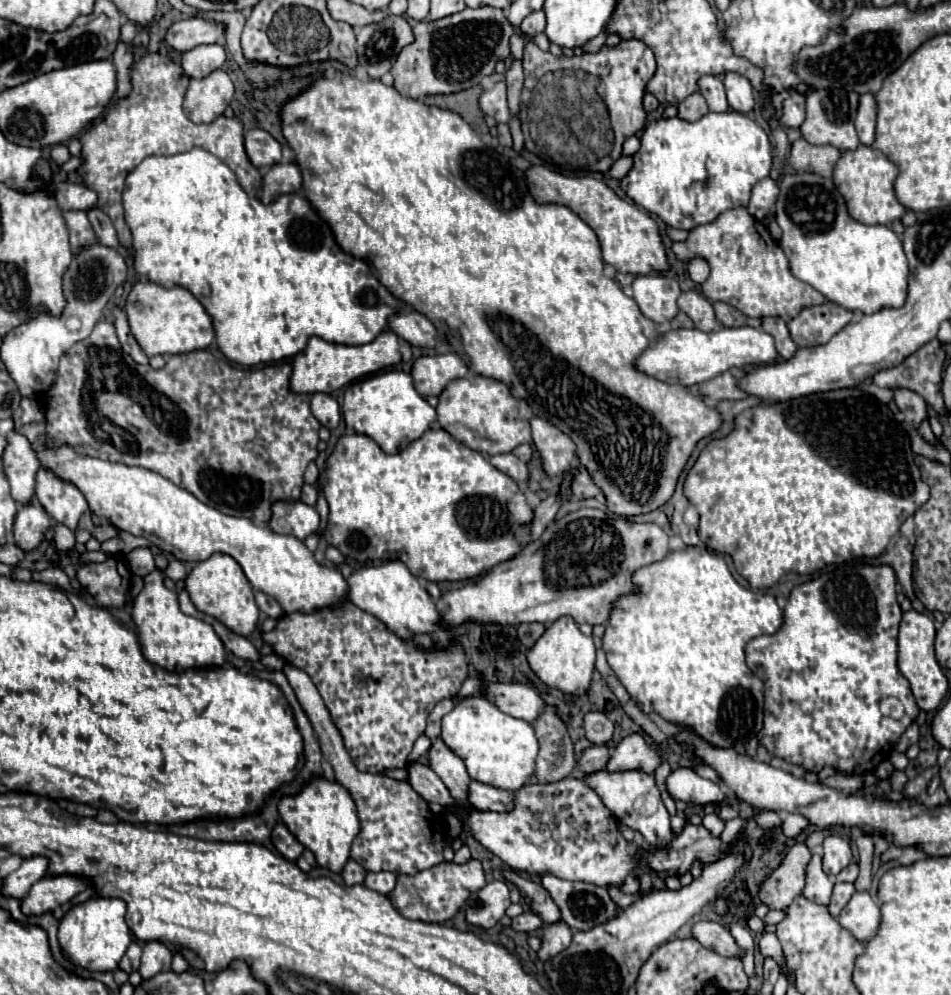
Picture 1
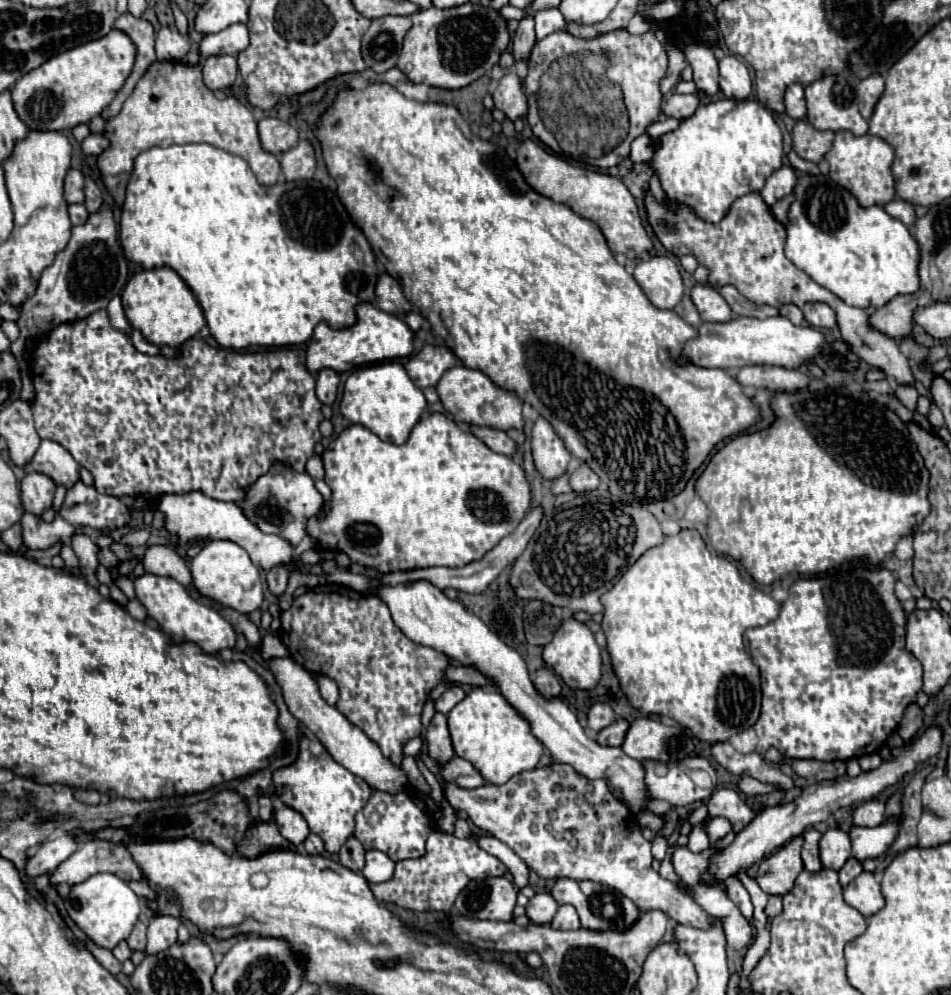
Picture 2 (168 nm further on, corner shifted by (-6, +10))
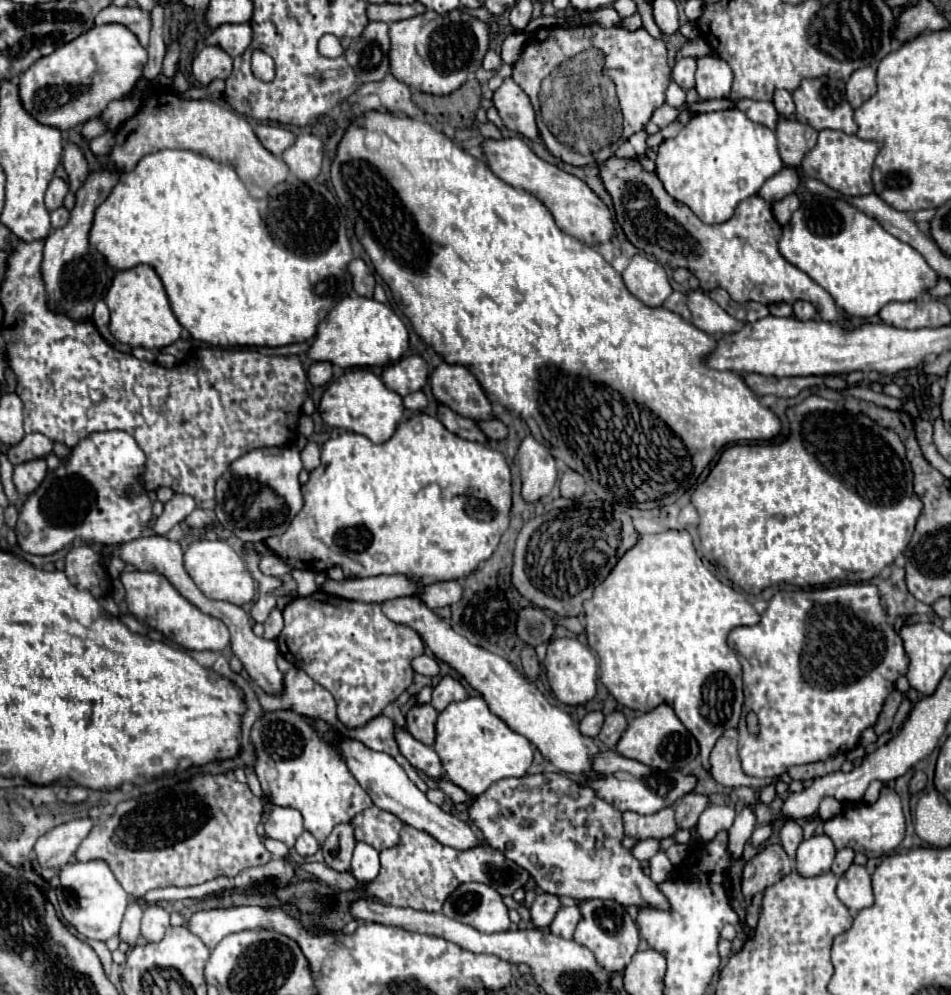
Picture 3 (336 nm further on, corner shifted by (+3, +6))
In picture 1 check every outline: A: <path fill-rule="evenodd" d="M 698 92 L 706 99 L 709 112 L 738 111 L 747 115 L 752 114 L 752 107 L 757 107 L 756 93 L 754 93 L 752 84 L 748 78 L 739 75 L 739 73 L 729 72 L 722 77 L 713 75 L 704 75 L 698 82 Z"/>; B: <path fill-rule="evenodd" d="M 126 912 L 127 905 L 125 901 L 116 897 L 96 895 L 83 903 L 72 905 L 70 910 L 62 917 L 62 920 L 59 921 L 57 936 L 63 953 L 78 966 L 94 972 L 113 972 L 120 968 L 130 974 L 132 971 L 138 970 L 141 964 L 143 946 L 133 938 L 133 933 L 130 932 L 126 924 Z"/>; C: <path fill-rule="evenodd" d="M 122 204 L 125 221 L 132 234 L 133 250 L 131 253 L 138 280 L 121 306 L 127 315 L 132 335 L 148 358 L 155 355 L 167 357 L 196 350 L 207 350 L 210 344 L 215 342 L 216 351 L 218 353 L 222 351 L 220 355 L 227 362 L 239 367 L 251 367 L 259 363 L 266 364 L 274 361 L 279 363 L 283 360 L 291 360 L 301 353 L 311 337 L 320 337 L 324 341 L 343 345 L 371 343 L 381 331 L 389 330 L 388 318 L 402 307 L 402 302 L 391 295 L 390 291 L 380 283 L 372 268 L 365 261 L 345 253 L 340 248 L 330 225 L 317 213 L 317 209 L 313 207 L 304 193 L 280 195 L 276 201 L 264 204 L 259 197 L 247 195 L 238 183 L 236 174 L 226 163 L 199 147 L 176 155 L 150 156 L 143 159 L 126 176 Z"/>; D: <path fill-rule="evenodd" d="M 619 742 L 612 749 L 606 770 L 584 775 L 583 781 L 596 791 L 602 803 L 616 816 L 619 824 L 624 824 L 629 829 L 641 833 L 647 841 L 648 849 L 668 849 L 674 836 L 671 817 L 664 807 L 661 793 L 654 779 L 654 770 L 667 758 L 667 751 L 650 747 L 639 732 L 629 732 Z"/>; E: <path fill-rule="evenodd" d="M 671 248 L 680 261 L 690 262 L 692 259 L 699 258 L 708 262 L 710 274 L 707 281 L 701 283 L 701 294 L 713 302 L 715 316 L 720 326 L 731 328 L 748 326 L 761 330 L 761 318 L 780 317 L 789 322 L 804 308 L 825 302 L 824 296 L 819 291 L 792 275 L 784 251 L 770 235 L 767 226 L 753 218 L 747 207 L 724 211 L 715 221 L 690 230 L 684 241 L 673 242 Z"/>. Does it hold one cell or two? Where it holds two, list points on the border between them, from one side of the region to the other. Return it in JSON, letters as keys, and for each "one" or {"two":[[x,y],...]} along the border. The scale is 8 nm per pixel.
{"A":{"two":[[722,77],[726,93],[729,109]]},"B":{"two":[[134,939],[128,945],[117,964],[119,967]]},"C":{"two":[[138,278],[143,277],[167,287],[186,287],[210,316],[215,341]]},"D":{"two":[[606,770],[643,769],[653,775]]},"E":{"two":[[713,302],[722,300],[748,316],[760,318]]}}

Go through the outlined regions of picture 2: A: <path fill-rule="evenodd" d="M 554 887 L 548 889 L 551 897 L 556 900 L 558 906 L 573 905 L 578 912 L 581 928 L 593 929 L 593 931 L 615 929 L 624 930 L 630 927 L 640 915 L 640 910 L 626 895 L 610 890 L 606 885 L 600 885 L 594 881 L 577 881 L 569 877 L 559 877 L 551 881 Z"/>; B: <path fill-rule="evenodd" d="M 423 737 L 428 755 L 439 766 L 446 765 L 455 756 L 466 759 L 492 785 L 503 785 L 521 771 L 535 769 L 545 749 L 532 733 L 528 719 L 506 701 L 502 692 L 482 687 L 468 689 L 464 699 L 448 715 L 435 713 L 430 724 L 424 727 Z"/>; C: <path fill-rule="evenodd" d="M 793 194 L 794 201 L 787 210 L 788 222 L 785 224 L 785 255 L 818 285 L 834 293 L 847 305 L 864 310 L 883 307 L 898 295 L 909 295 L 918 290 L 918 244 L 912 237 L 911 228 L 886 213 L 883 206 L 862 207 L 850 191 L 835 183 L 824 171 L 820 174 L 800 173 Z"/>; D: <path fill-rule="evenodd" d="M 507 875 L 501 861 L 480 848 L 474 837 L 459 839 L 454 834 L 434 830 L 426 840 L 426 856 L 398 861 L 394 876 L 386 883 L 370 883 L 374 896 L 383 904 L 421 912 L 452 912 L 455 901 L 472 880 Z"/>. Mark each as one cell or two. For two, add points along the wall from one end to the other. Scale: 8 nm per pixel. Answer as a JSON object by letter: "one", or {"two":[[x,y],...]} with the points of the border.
{"A":"one","B":{"two":[[447,715],[446,724],[453,752],[456,755]]},"C":"one","D":"one"}

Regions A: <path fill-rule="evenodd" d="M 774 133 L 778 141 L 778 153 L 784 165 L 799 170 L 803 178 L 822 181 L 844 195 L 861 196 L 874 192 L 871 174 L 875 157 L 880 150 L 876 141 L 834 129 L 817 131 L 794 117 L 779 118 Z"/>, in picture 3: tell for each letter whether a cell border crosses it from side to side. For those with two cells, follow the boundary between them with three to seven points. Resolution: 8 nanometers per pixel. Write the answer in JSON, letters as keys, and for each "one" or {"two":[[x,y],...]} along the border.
{"A":{"two":[[818,131],[816,142],[801,158],[797,169]]}}

